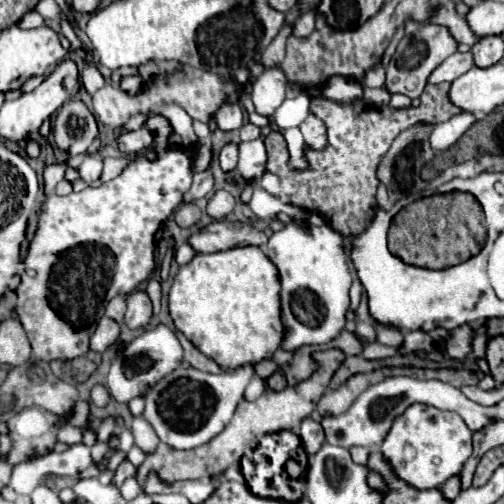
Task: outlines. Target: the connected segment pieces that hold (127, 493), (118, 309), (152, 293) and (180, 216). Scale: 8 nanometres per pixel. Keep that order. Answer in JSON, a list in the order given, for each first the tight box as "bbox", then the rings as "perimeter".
[{"bbox":[117,476,144,501],"perimeter":[[[130,476],[130,478],[126,478],[124,482],[122,482],[122,486],[117,486],[122,496],[127,501],[132,501],[132,499],[135,499],[139,494],[141,494],[144,490],[141,490],[136,478],[134,476]]]},{"bbox":[106,296,126,324],"perimeter":[[[116,296],[108,304],[108,308],[106,308],[106,316],[112,318],[112,320],[116,320],[118,324],[122,324],[122,320],[124,320],[124,308],[126,308],[126,298],[124,296]]]},{"bbox":[146,278,161,315],"perimeter":[[[150,278],[147,283],[146,293],[152,301],[153,314],[156,315],[158,314],[161,307],[161,282],[156,279]]]},{"bbox":[174,204,200,228],"perimeter":[[[184,204],[176,210],[174,214],[174,220],[180,228],[192,228],[198,224],[200,220],[200,208],[196,204]]]}]

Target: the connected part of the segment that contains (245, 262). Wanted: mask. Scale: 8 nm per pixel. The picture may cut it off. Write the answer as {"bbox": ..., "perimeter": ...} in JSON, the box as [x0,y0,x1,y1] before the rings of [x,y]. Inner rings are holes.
{"bbox":[168,246,284,370],"perimeter":[[[236,246],[224,252],[196,254],[188,264],[180,266],[168,294],[168,308],[174,326],[202,354],[206,354],[226,370],[272,358],[274,350],[280,346],[280,336],[284,334],[284,326],[280,320],[278,268],[258,246]]]}

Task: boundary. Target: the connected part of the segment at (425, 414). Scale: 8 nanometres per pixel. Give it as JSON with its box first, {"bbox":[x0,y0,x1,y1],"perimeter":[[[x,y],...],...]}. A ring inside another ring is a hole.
{"bbox":[380,404,473,490],"perimeter":[[[412,404],[396,416],[390,432],[380,444],[380,454],[392,466],[392,474],[416,490],[442,488],[442,484],[460,474],[464,462],[472,456],[473,432],[458,412],[438,410],[426,404]]]}

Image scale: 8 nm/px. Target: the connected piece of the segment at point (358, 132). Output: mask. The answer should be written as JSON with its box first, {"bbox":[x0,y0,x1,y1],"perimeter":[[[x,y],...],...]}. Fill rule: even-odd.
{"bbox":[264,84,460,238],"perimeter":[[[428,84],[422,92],[422,104],[418,108],[388,108],[388,106],[374,106],[368,102],[352,102],[352,104],[338,104],[328,100],[324,96],[314,96],[310,112],[314,116],[320,116],[320,120],[328,126],[328,146],[322,152],[306,150],[306,158],[310,162],[310,170],[296,172],[288,168],[288,150],[282,134],[270,132],[264,138],[266,150],[268,150],[268,162],[266,170],[274,172],[282,180],[282,192],[280,198],[286,204],[318,212],[336,232],[340,232],[344,238],[358,236],[368,228],[372,216],[376,214],[376,170],[382,162],[382,156],[388,152],[392,140],[406,130],[408,126],[416,122],[444,122],[450,116],[458,114],[460,108],[454,104],[448,104],[448,88],[450,84]],[[388,112],[392,112],[392,120],[388,118]],[[328,116],[328,118],[326,118]]]}

